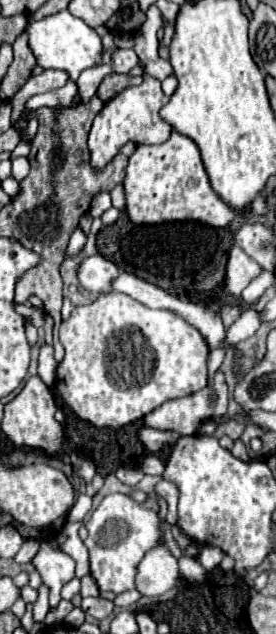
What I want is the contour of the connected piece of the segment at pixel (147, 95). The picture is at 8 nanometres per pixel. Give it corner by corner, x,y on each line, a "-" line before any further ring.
145,76
143,84
129,86
121,94
117,94
113,100
105,104
105,108
97,114
93,128
89,132
89,150
91,150
91,164
95,168
105,166
117,150
133,140
137,144
159,144
169,138
171,126
159,116
159,110
169,102
169,98
161,90
161,82
155,78

